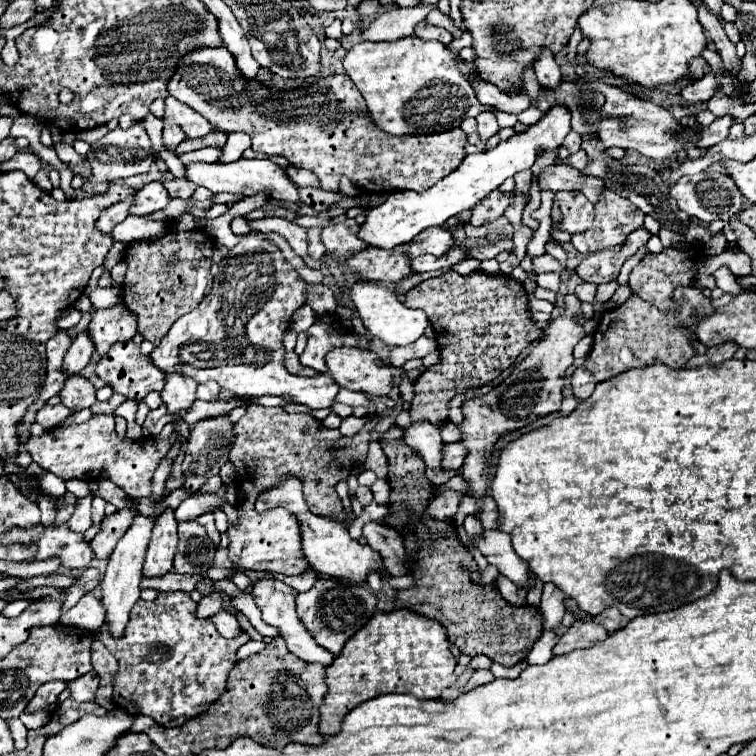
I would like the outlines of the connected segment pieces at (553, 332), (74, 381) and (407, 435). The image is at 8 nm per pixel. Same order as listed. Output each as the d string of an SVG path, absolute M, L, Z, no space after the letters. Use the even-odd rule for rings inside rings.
M566 295L562 303L562 313L548 323L544 329L544 337L532 345L530 355L512 371L512 375L506 379L506 383L498 385L488 395L474 397L466 401L464 405L464 421L460 423L460 431L464 433L462 445L470 449L464 467L462 477L466 483L466 493L480 499L488 491L488 469L490 469L490 455L496 445L496 441L520 427L526 427L534 423L538 417L558 413L562 403L562 387L564 387L564 375L566 369L574 363L572 349L574 345L586 335L584 329L574 321L574 313L580 309L580 299L576 295Z
M72 375L66 379L66 385L62 387L60 399L68 409L82 411L96 403L96 389L86 377Z
M400 411L396 417L396 425L404 427L404 441L420 453L420 457L426 463L426 477L434 485L446 485L450 477L458 475L458 471L446 471L442 467L442 449L444 441L440 437L440 431L434 425L428 423L410 423L410 415L406 411Z

